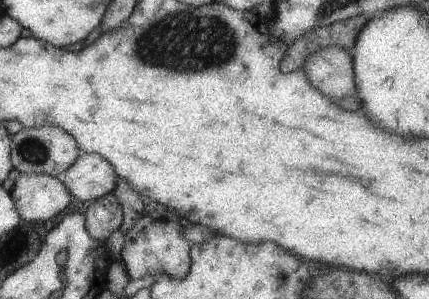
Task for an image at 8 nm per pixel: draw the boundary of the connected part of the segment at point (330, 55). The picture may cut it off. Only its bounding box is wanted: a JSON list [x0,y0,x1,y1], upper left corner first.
[302,48,356,101]

